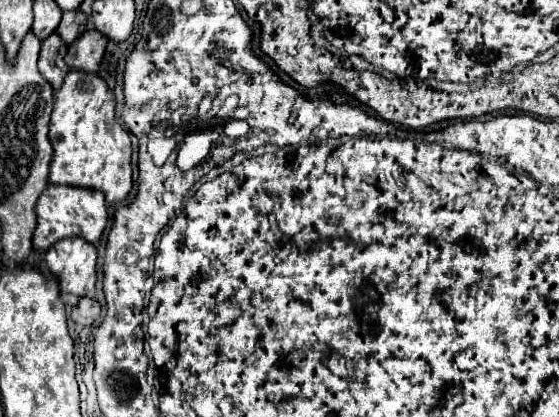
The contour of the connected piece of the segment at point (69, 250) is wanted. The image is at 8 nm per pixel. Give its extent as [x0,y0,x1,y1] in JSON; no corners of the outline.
[46,237,96,297]

